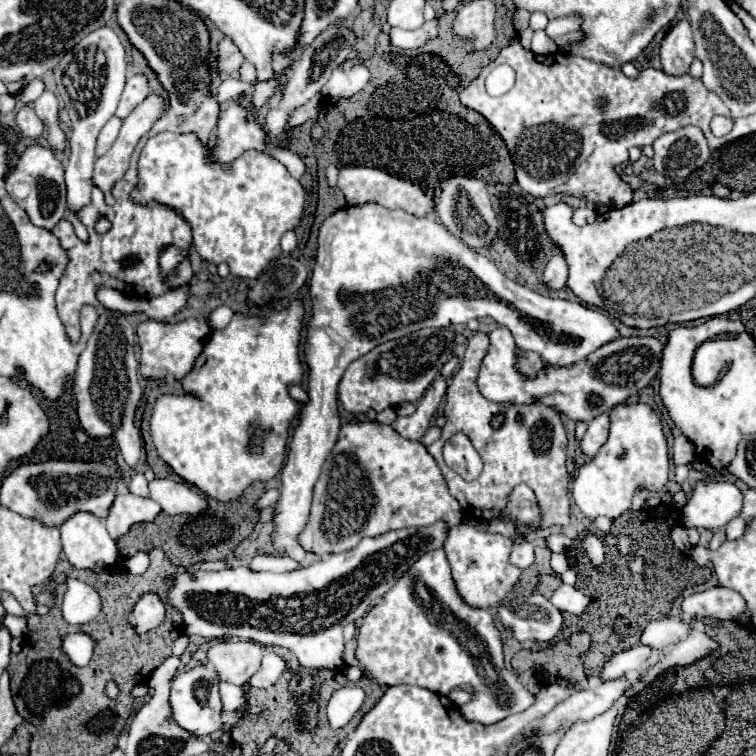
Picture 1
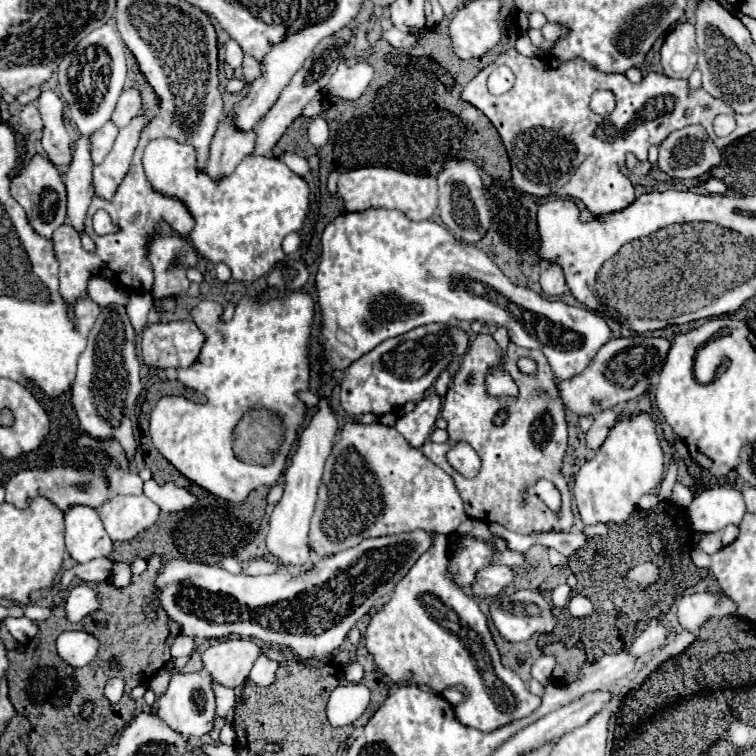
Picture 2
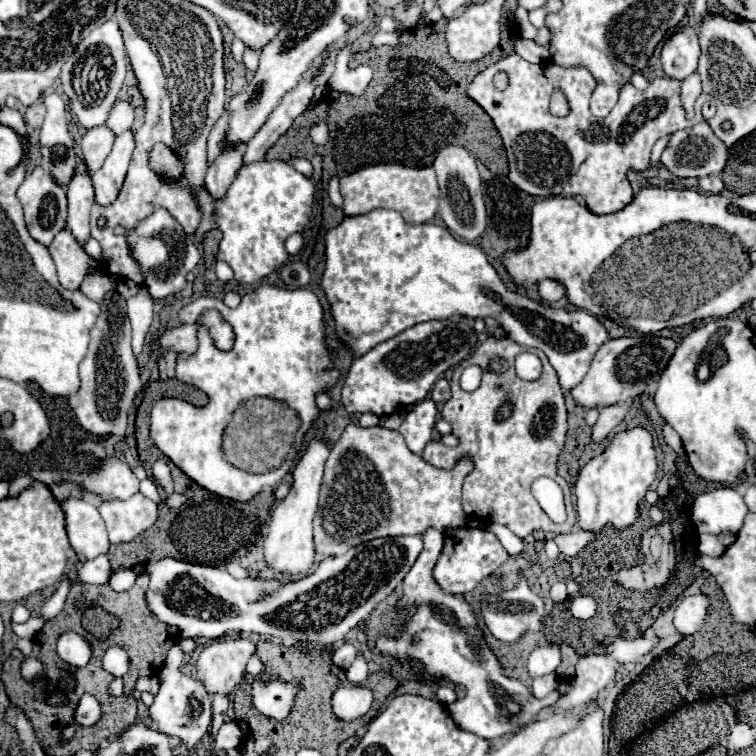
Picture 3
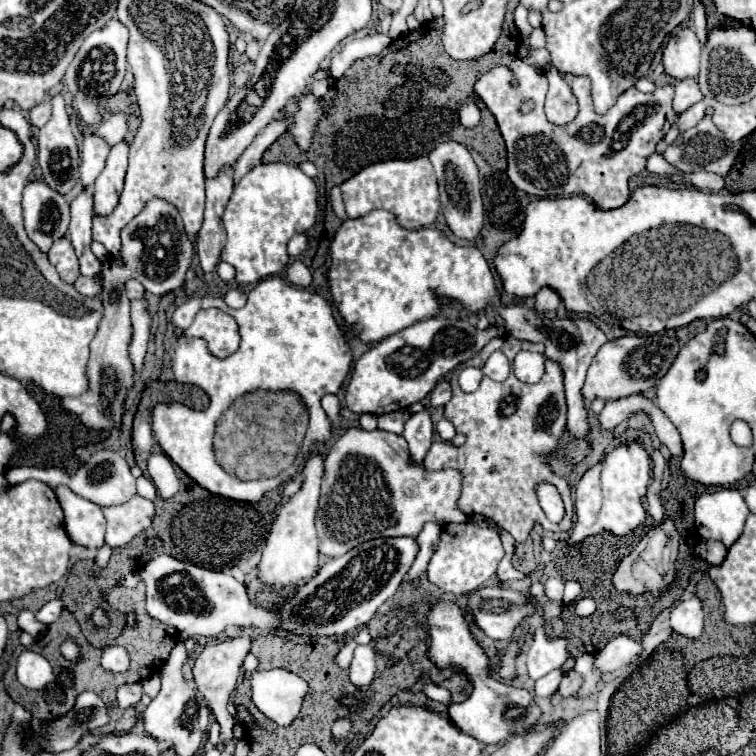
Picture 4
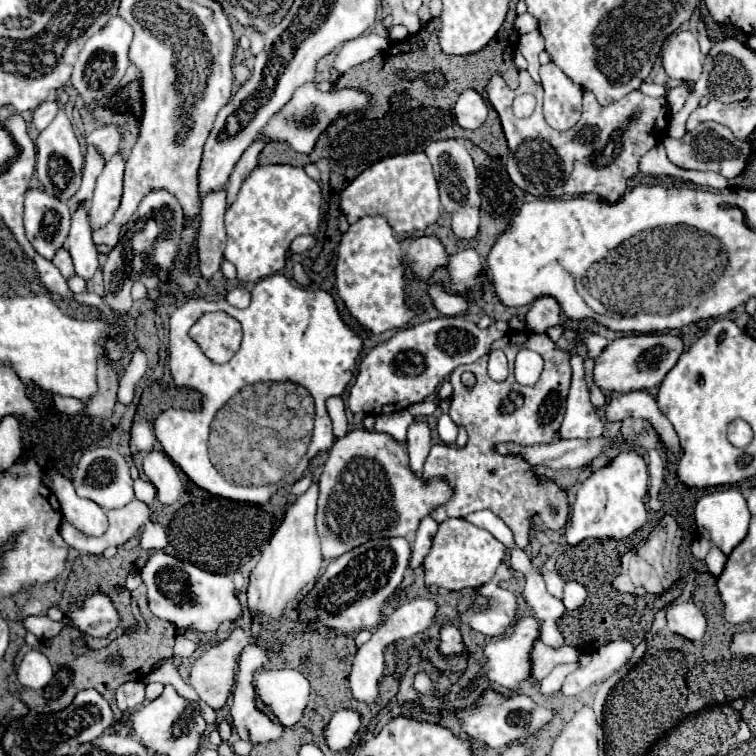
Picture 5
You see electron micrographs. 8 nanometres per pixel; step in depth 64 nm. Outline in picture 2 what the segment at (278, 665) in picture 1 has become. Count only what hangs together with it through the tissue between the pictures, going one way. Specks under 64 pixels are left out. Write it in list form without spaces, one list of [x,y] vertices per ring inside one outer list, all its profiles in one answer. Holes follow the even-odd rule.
[[[258,658],[248,678],[260,686],[270,686],[274,682],[274,662],[270,658]]]

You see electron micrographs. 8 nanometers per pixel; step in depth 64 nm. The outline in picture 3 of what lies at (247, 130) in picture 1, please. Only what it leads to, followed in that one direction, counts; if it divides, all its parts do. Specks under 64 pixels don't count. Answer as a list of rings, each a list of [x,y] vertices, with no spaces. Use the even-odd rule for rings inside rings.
[[[240,144],[240,148],[236,148],[236,152],[224,152],[224,156],[220,156],[216,160],[216,164],[212,164],[208,168],[206,188],[214,200],[222,200],[226,196],[228,186],[232,184],[232,180],[238,174],[244,148],[246,148],[246,144]]]

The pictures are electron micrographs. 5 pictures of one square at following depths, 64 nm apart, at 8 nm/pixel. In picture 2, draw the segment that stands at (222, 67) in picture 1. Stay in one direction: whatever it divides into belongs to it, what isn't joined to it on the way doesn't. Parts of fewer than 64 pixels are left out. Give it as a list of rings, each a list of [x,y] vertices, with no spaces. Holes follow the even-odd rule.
[[[230,40],[226,44],[226,64],[234,66],[234,68],[240,68],[242,66],[242,58],[244,58],[244,52],[242,52],[240,44],[236,40]]]

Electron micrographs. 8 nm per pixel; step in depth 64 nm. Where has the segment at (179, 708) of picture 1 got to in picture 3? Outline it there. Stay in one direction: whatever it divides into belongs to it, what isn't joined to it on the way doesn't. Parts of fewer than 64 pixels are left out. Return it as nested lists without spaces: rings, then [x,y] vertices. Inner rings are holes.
[[[170,654],[158,672],[160,676],[160,690],[154,698],[154,704],[148,708],[152,728],[180,740],[190,752],[196,748],[196,744],[202,740],[202,736],[208,732],[208,726],[212,722],[212,704],[208,692],[204,692],[204,684],[200,684],[198,678],[186,676],[180,672],[178,660],[172,660]]]

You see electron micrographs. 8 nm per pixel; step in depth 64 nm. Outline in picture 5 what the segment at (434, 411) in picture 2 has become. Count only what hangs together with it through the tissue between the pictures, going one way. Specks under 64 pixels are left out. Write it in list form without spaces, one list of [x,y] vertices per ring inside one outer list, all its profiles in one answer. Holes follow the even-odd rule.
[[[414,422],[408,430],[408,452],[410,452],[410,468],[414,474],[422,472],[424,460],[430,452],[430,430],[426,422]]]

